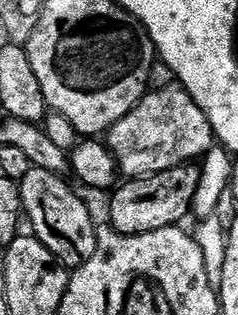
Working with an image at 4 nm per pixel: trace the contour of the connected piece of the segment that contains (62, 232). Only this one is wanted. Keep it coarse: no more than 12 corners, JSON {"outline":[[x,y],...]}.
{"outline":[[61,176],[19,184],[30,231],[68,269],[99,245],[87,204]]}

